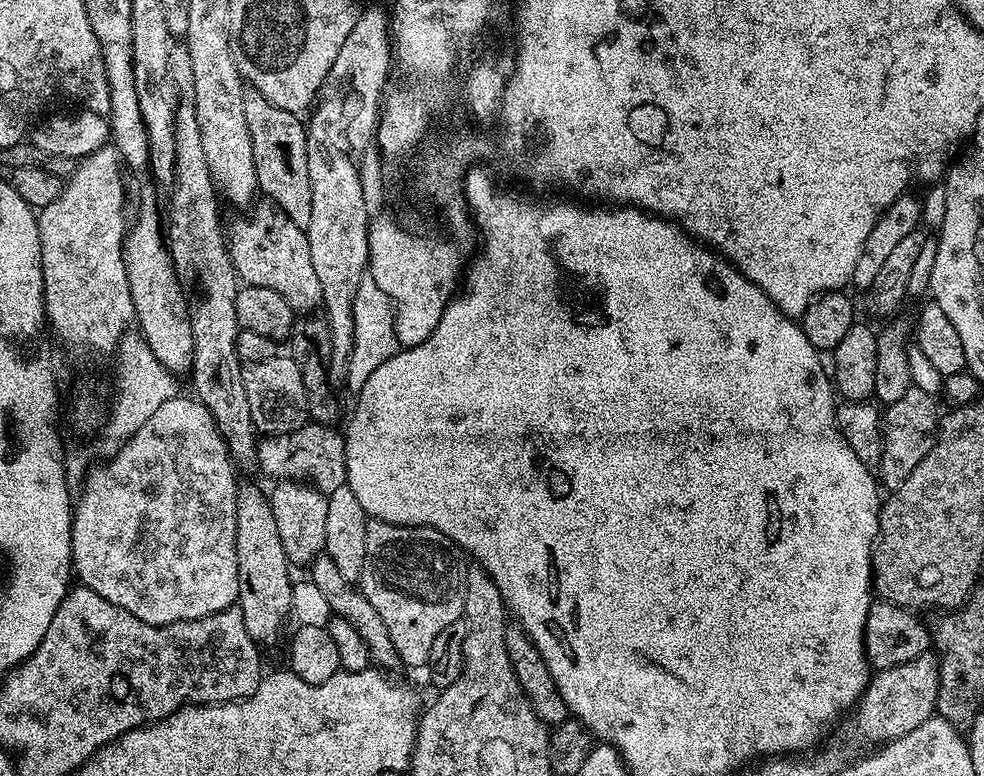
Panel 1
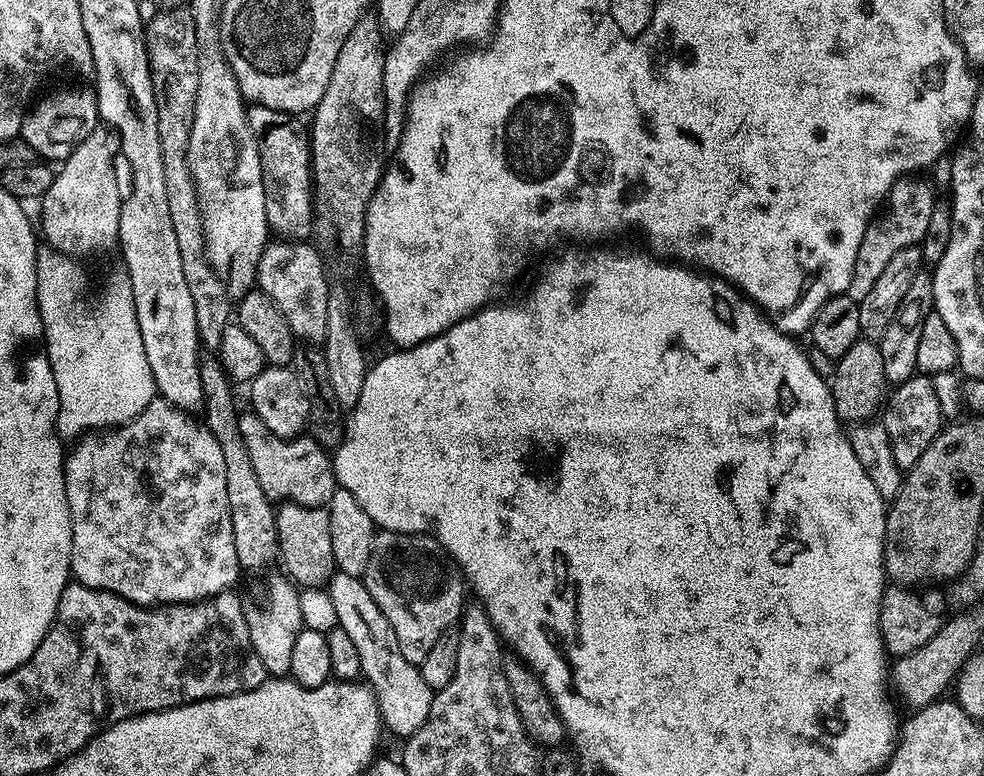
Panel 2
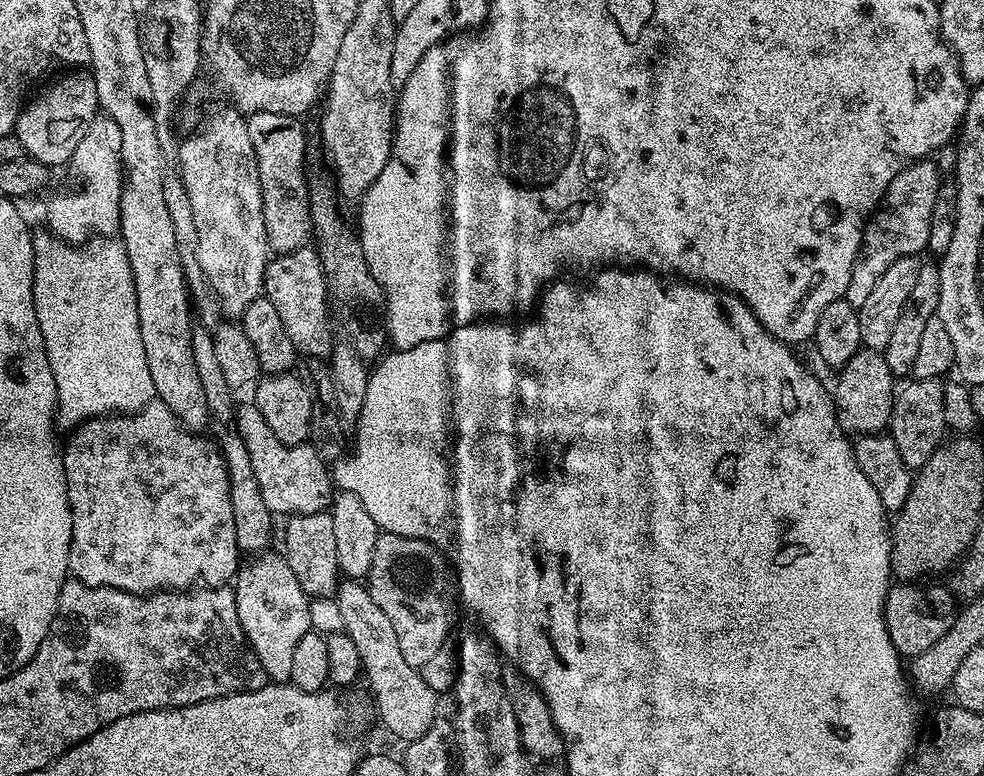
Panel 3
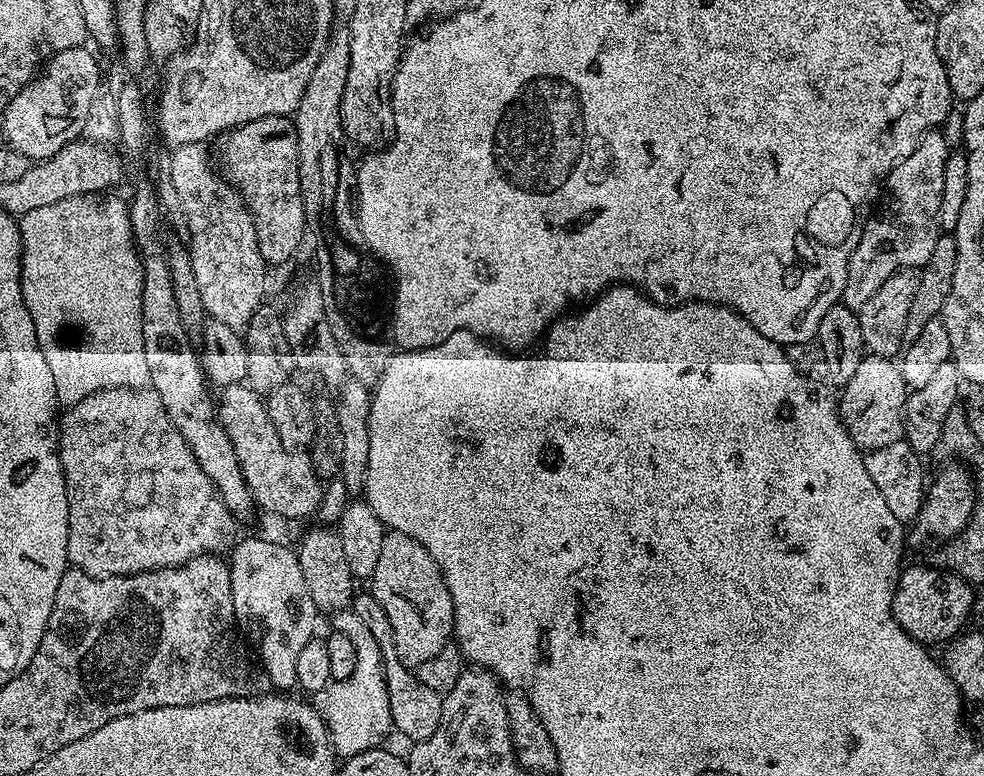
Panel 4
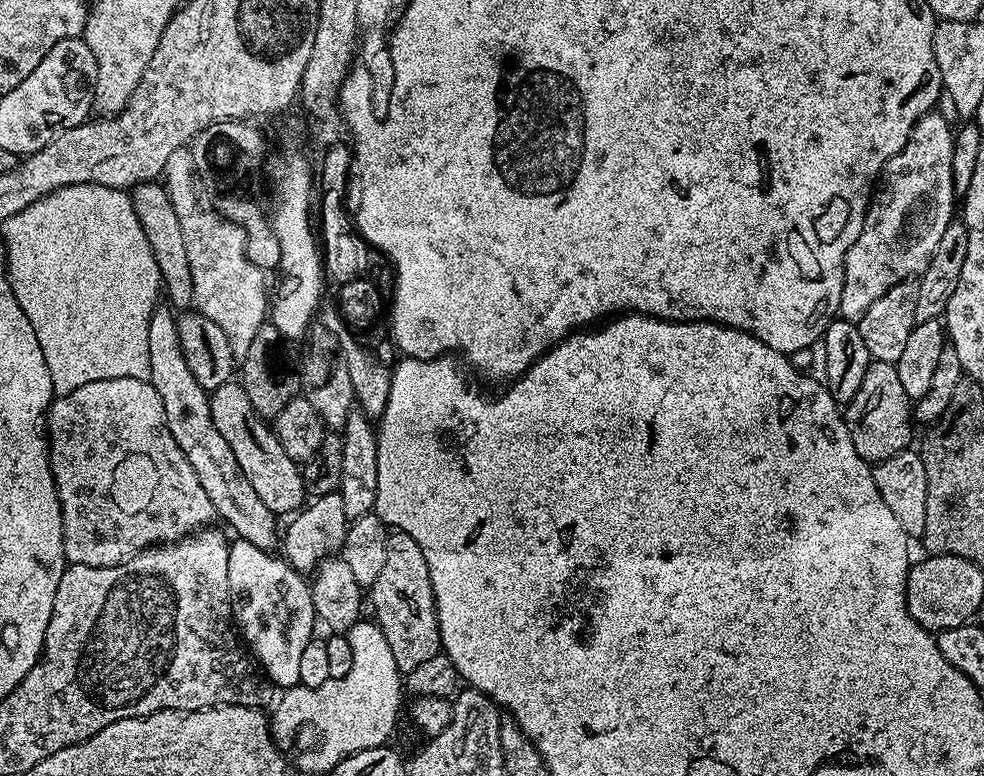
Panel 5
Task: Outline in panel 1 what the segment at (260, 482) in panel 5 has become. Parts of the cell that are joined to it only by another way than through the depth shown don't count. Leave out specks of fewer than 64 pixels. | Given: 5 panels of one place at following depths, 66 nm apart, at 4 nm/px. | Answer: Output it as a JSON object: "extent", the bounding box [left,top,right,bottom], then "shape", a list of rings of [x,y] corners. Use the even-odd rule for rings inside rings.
{"extent":[256,422,348,493],"shape":[[[309,422],[297,432],[268,434],[257,443],[256,463],[259,471],[273,476],[273,481],[299,480],[307,482],[322,493],[345,487],[348,479],[344,438],[335,427]]]}

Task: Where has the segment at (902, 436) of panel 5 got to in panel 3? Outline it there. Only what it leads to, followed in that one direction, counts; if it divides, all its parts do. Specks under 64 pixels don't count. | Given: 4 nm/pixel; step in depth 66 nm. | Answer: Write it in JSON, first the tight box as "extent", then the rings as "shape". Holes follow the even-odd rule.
{"extent":[830,347,894,437],"shape":[[[861,347],[860,351],[854,354],[854,358],[850,358],[850,362],[846,362],[846,366],[839,369],[834,380],[836,389],[833,387],[830,395],[833,404],[836,406],[836,420],[845,433],[851,434],[853,437],[871,436],[883,433],[887,429],[888,419],[892,417],[892,401],[894,399],[892,383],[894,383],[894,377],[890,366],[886,366],[883,351],[874,348]]]}

